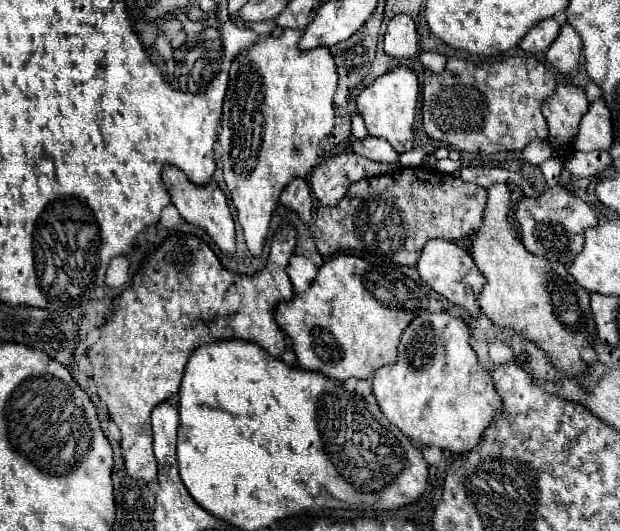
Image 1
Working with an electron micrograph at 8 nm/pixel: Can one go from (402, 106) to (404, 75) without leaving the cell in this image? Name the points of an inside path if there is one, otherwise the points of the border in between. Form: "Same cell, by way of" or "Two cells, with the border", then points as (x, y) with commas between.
Same cell, by way of (402, 91)

